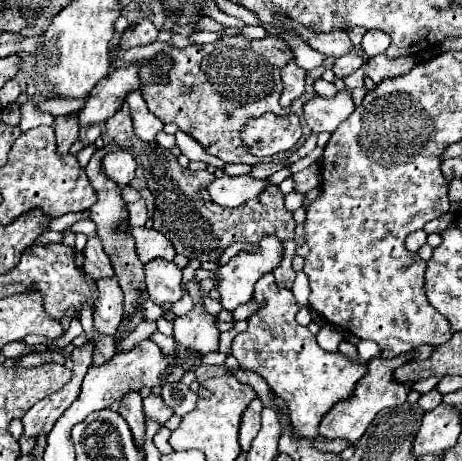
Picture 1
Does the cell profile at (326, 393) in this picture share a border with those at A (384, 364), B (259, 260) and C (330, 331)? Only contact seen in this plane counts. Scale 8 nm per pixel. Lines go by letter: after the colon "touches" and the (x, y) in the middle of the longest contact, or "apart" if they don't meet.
A: touches (343, 400)
B: touches (257, 282)
C: touches (322, 347)

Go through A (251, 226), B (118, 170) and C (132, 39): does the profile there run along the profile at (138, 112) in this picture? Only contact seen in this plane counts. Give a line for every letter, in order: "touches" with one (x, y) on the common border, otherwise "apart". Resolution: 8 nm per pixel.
A: touches (132, 126)
B: apart
C: apart

